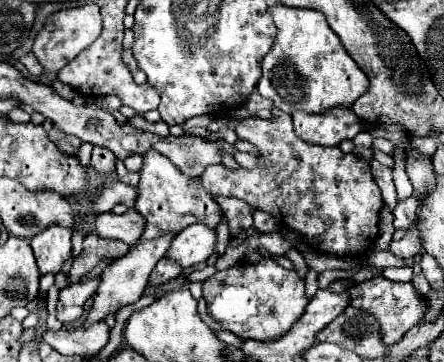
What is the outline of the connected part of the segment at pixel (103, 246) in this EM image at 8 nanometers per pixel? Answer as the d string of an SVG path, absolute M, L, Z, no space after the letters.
M86 235L84 237L84 247L82 253L74 259L72 269L68 273L68 281L70 283L78 283L86 273L90 273L100 261L104 259L118 259L122 255L128 253L128 245L118 243L118 241L110 241L110 239L100 239L98 235Z

